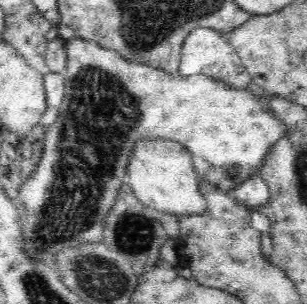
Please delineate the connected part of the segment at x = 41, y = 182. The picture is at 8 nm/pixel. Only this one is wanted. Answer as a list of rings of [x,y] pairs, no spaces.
[[[79,37],[70,39],[65,42],[65,51],[67,54],[67,64],[65,68],[65,95],[63,101],[58,106],[58,118],[54,124],[51,124],[46,130],[43,146],[44,152],[41,154],[38,168],[18,189],[16,202],[20,209],[26,210],[26,214],[22,213],[21,231],[23,251],[25,256],[31,258],[34,262],[43,262],[44,264],[53,265],[56,256],[66,250],[75,250],[82,244],[88,242],[102,242],[104,238],[104,221],[112,213],[112,206],[116,204],[116,198],[120,194],[120,186],[126,181],[127,166],[134,150],[134,144],[138,140],[154,140],[154,138],[165,138],[166,140],[175,140],[179,142],[183,148],[189,150],[193,156],[193,163],[198,178],[212,184],[220,190],[232,192],[235,186],[244,182],[250,175],[256,175],[268,152],[268,149],[287,133],[287,126],[280,122],[268,109],[264,98],[260,101],[254,97],[257,90],[252,87],[244,88],[244,90],[236,90],[227,84],[222,84],[220,81],[214,81],[210,77],[202,74],[193,75],[190,77],[180,77],[178,74],[168,74],[160,69],[142,64],[132,64],[125,58],[122,58],[115,50],[108,50],[100,46],[96,42],[80,39]]]

